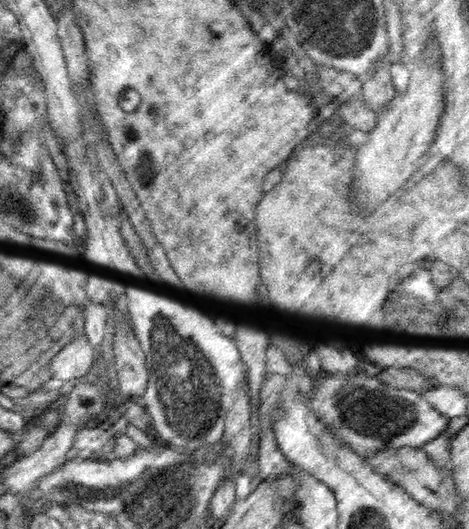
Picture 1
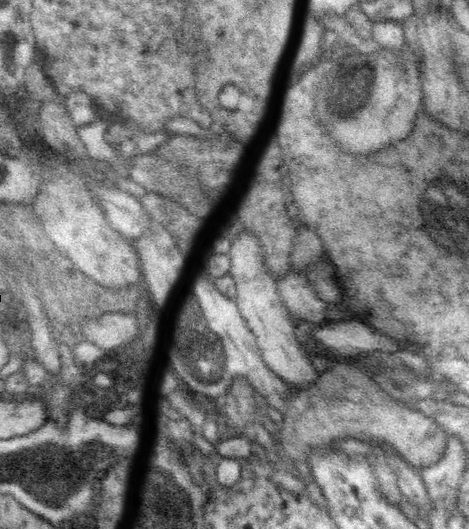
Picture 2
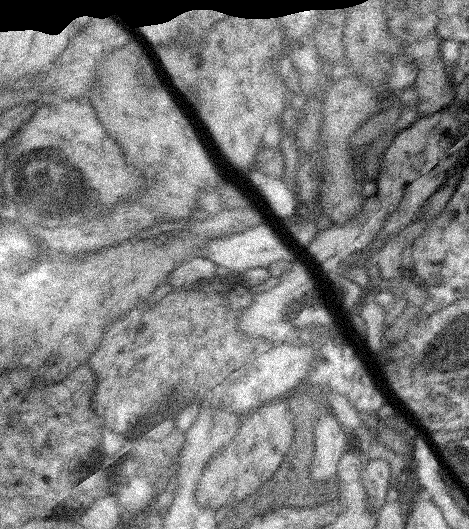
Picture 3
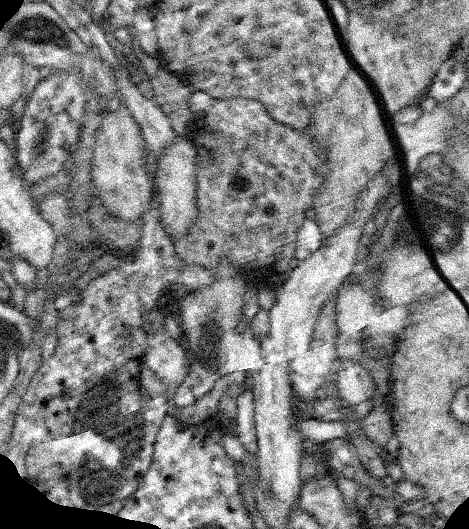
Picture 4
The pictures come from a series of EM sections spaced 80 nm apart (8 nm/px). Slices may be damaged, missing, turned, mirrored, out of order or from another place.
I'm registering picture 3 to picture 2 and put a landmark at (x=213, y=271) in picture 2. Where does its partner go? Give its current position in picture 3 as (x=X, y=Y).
(x=259, y=279)

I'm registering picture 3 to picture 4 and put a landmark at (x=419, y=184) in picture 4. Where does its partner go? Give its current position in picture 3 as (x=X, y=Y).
(x=8, y=213)

